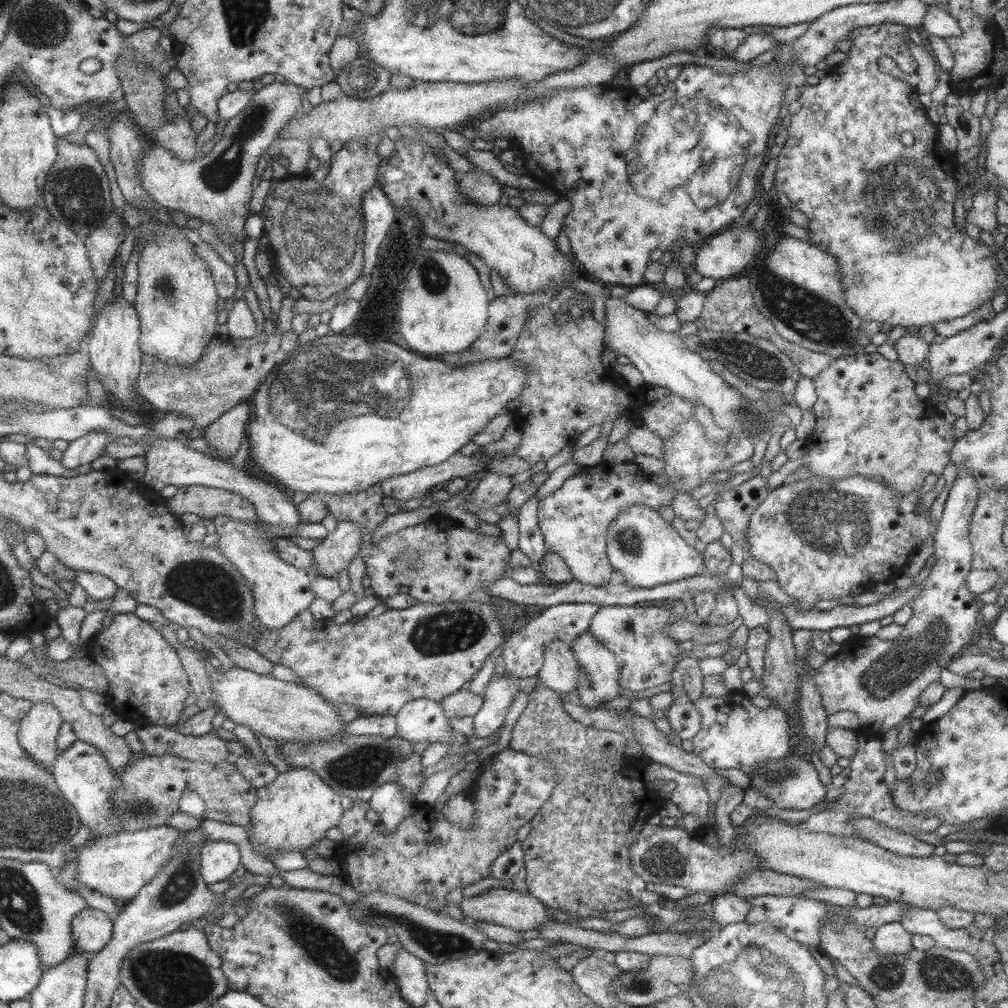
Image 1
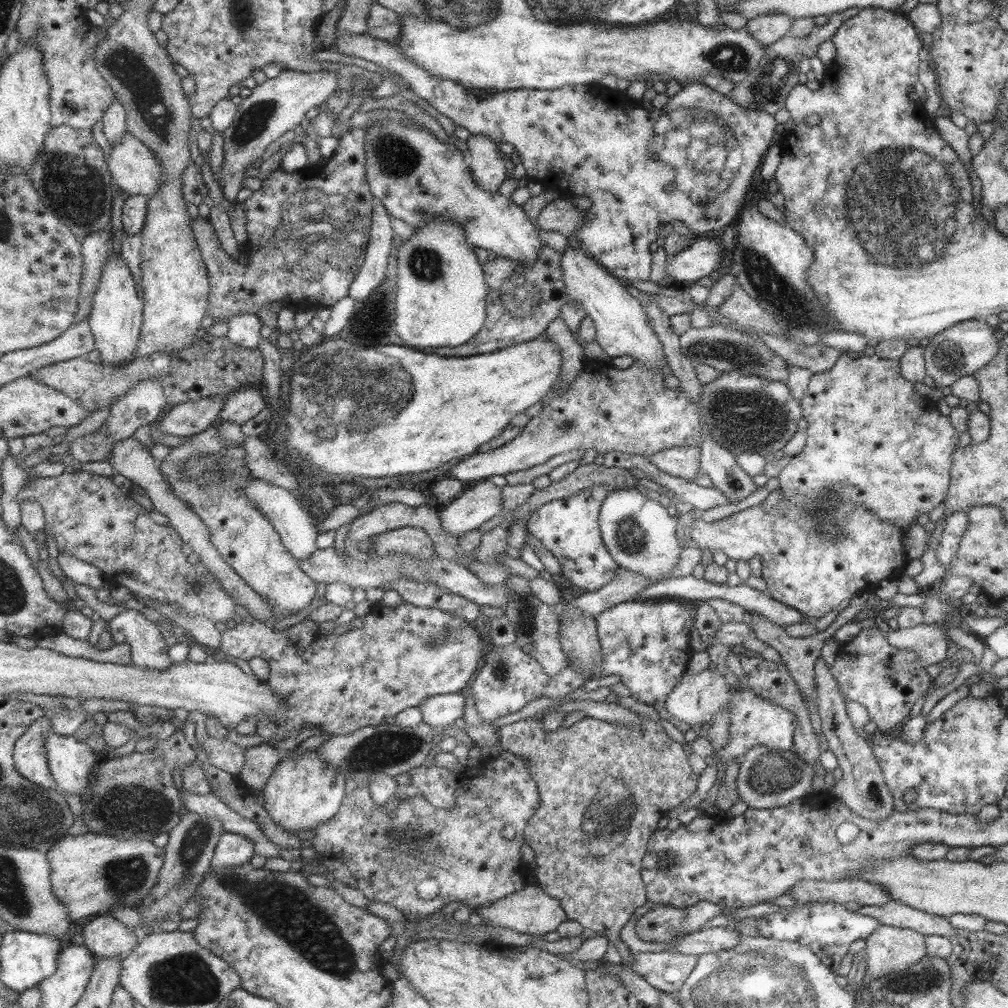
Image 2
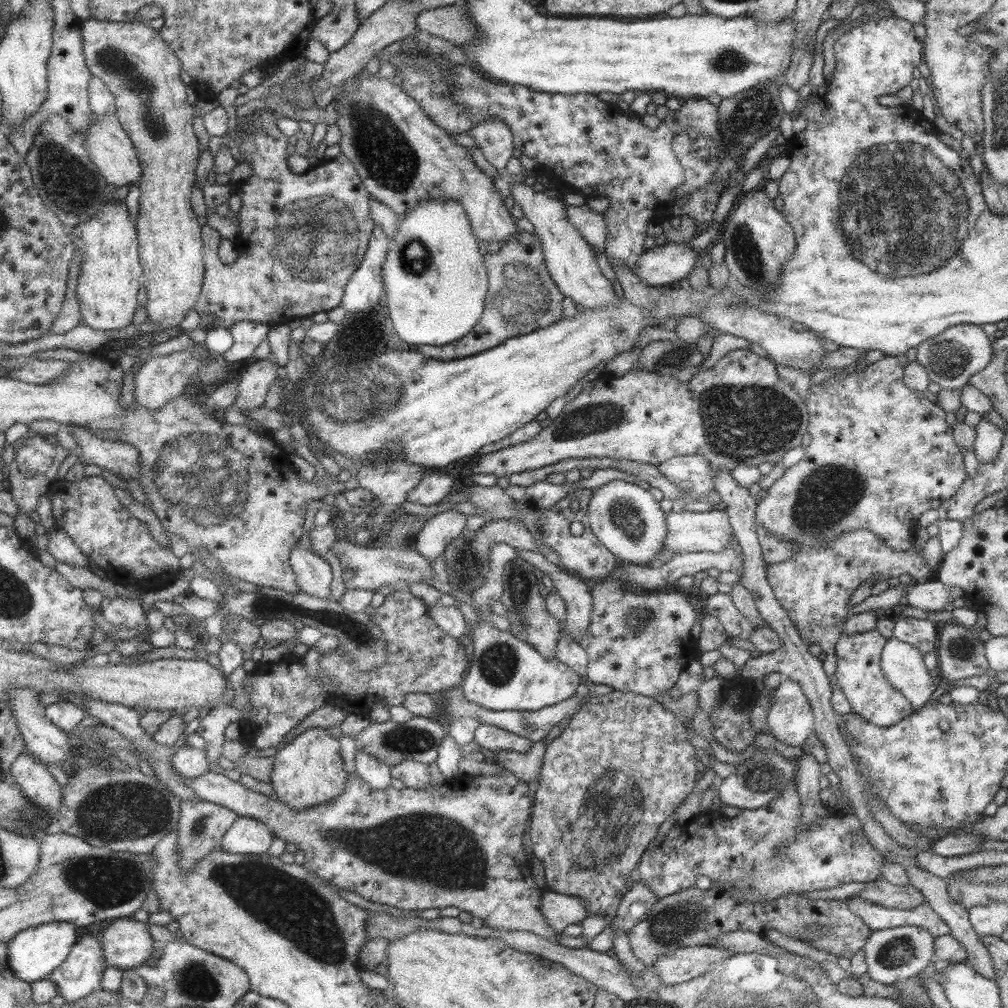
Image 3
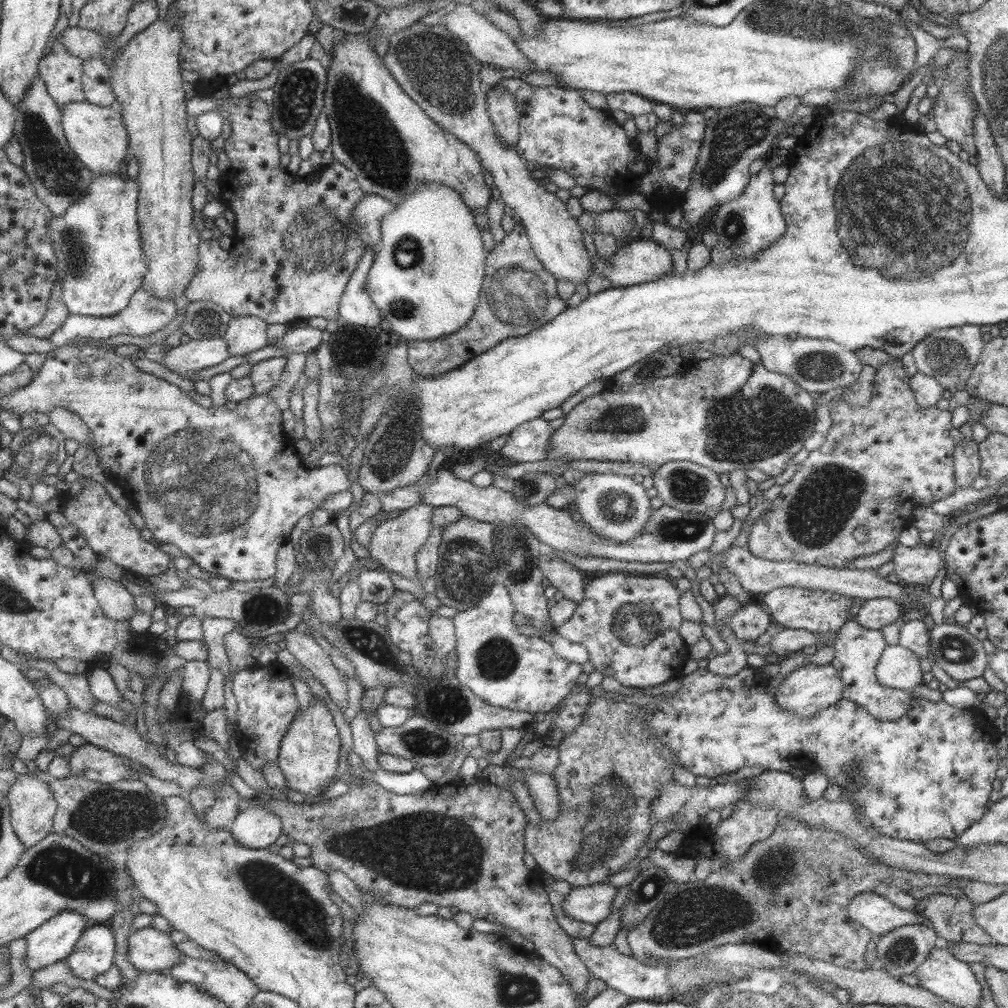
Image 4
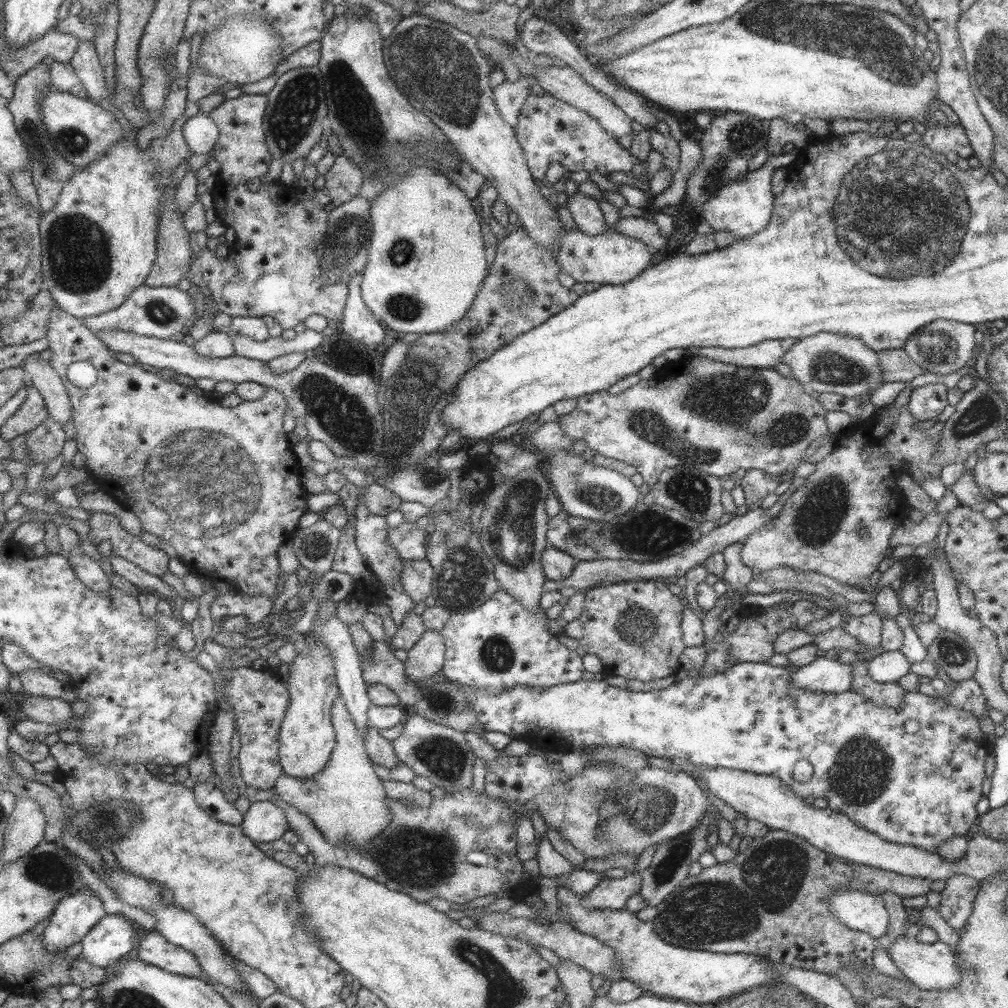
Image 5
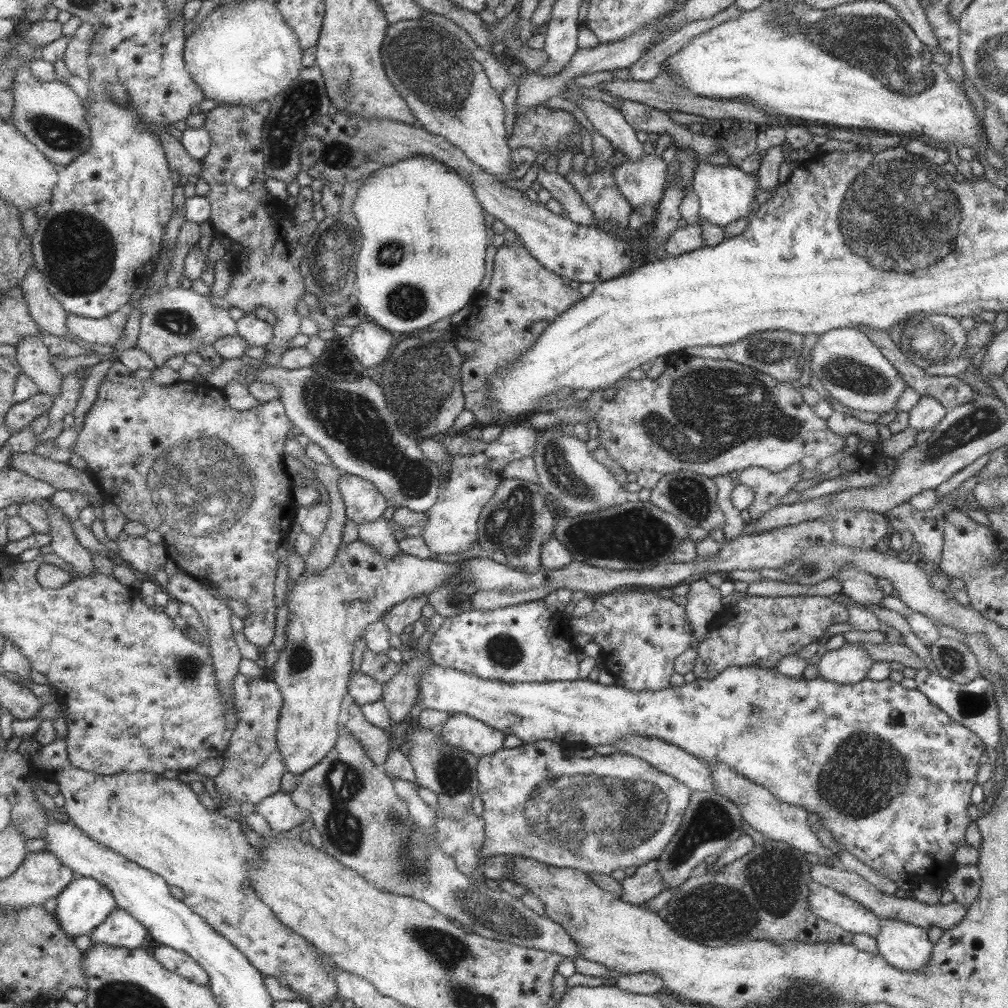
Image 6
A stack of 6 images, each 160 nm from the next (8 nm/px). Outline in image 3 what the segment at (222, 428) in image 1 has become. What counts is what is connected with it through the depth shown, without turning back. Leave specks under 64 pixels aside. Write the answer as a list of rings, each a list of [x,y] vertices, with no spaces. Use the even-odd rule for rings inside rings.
[[[265,359],[253,360],[243,368],[237,384],[237,397],[233,402],[237,412],[243,414],[245,410],[263,405],[270,386],[275,381],[277,367],[271,359]]]

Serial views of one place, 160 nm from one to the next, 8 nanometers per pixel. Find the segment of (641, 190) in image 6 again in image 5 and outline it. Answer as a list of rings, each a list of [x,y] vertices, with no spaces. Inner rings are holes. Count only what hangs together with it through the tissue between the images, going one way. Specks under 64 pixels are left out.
[[[531,92],[526,96],[518,112],[514,134],[535,178],[544,180],[544,172],[551,162],[558,162],[567,173],[598,170],[601,174],[625,172],[636,178],[644,174],[645,162],[636,161],[628,149],[621,148],[617,138],[606,131],[597,119],[546,92],[543,95]]]

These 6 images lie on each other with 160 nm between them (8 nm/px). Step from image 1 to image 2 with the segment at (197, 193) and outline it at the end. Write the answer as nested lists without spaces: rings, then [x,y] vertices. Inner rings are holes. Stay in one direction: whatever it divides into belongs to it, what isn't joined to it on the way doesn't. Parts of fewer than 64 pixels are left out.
[[[285,71],[252,88],[249,96],[240,99],[231,124],[222,132],[223,162],[221,178],[222,194],[225,199],[235,200],[237,190],[241,190],[243,170],[251,160],[257,160],[265,146],[277,140],[281,134],[299,124],[309,108],[319,106],[338,86],[338,75],[331,71],[317,71],[305,74],[299,71]],[[133,133],[112,145],[108,165],[114,182],[129,195],[144,194],[149,198],[158,193],[162,166],[151,148]]]

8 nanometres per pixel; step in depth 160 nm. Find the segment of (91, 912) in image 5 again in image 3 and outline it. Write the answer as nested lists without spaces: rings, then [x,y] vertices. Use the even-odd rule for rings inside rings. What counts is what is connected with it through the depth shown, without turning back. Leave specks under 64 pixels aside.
[[[50,922],[22,930],[10,943],[7,943],[10,974],[23,982],[32,984],[48,979],[66,962],[79,939],[77,925],[70,922]]]

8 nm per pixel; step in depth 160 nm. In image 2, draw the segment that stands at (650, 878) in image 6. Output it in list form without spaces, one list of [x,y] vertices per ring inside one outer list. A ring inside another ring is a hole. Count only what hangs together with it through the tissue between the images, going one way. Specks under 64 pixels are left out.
[[[537,885],[525,886],[514,894],[487,906],[471,907],[471,914],[479,915],[486,925],[510,928],[515,932],[526,935],[544,935],[553,932],[558,928],[558,925],[561,925],[567,919],[559,900],[551,898]]]

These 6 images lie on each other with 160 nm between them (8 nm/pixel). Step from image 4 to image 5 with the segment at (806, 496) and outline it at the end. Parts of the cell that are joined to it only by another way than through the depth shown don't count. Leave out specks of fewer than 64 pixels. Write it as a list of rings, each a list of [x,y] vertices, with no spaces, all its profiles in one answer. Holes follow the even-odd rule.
[[[893,404],[876,411],[868,420],[858,425],[851,424],[836,434],[832,451],[814,463],[815,470],[805,477],[806,481],[798,490],[788,496],[780,513],[740,543],[741,562],[752,572],[765,572],[779,566],[811,570],[829,576],[842,585],[858,584],[868,578],[877,564],[889,556],[892,550],[891,534],[907,522],[913,510],[897,488],[899,475],[907,475],[917,482],[939,477],[939,468],[930,460],[941,434],[937,434],[937,428],[917,431],[917,423],[918,420],[907,411],[905,404]]]

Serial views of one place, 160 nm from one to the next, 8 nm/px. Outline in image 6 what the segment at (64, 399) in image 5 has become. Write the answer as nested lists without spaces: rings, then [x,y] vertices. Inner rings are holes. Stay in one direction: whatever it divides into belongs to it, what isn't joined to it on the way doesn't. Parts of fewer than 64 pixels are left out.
[[[39,334],[24,336],[17,345],[15,355],[23,372],[38,386],[38,392],[56,399],[61,394],[64,377],[55,370],[51,352]]]

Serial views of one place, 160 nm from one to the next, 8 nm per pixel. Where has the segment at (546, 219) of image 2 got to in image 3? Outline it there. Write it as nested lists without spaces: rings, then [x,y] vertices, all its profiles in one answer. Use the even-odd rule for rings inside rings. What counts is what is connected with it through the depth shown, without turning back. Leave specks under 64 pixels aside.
[[[586,204],[577,207],[568,206],[567,218],[591,246],[595,246],[599,251],[603,250],[606,222],[602,213],[591,210]]]

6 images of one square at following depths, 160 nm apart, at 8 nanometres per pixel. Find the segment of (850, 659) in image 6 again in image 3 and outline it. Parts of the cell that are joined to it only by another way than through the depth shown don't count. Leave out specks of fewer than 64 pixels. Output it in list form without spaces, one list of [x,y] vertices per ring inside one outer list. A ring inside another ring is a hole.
[[[782,679],[774,688],[767,713],[767,733],[787,746],[803,745],[803,740],[814,730],[812,708],[806,696],[800,691],[800,686],[792,680]]]

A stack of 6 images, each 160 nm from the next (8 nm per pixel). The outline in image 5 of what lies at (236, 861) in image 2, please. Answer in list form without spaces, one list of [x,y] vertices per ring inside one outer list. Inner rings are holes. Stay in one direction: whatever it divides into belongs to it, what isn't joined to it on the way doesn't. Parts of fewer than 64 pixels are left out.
[[[271,801],[250,803],[240,827],[254,843],[279,840],[289,830],[283,809]]]

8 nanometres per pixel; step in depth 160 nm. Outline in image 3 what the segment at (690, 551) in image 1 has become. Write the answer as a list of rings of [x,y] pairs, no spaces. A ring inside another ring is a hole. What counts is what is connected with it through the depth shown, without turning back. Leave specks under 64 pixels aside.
[[[611,480],[595,488],[586,515],[590,530],[598,537],[598,541],[616,556],[619,563],[647,565],[655,558],[655,553],[663,550],[667,534],[666,518],[663,518],[659,504],[643,487],[622,480]]]

